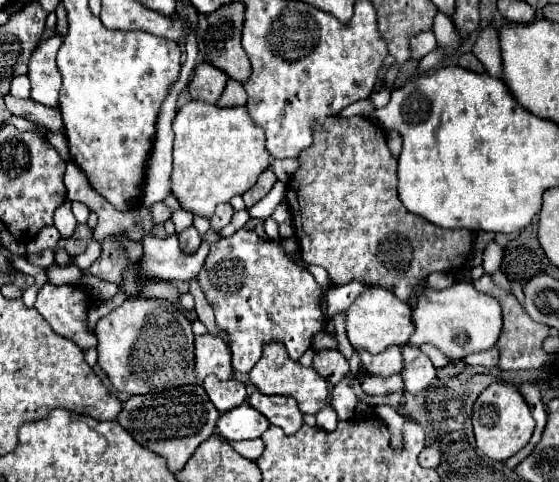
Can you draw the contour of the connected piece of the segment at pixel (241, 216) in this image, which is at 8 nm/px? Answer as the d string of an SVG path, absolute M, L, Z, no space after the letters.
M243 209L243 211L235 211L231 223L229 223L227 227L223 227L221 231L217 231L217 235L219 235L219 237L229 237L229 235L233 235L237 229L241 229L249 219L251 219L251 217L249 217L247 209Z

